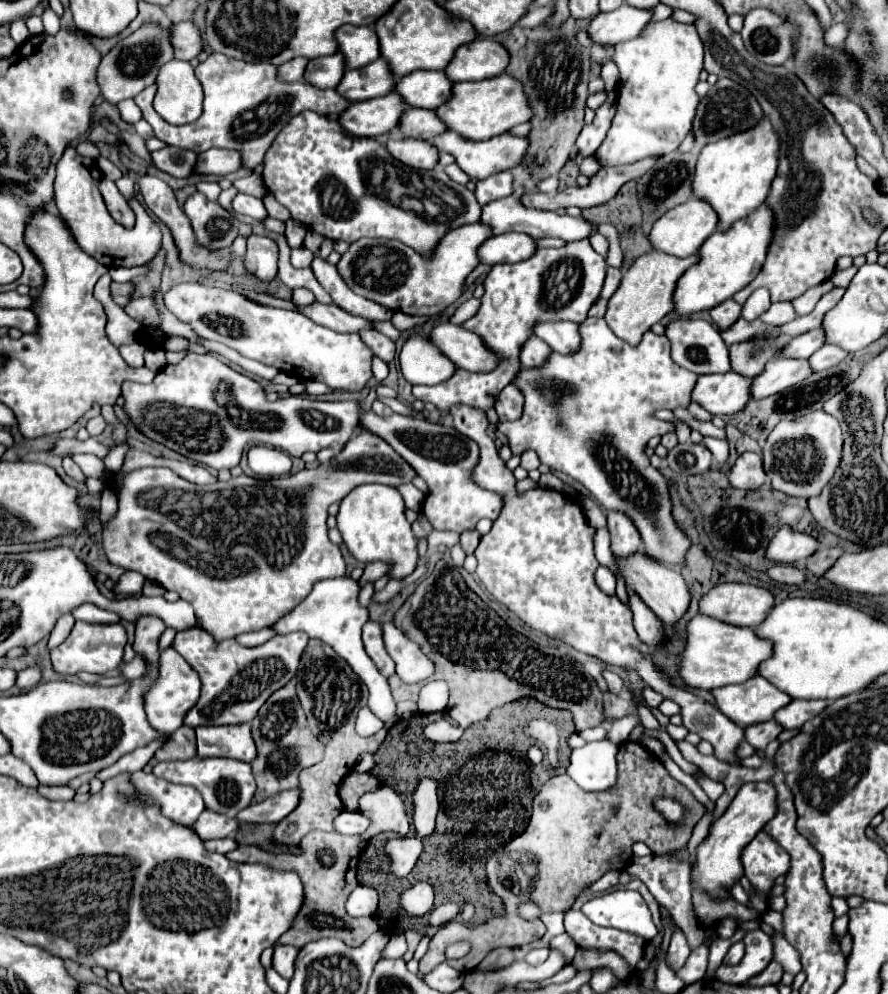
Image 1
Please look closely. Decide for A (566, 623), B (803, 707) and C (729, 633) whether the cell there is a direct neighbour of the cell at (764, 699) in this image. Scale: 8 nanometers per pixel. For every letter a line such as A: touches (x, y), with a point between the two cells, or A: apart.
A: touches (728, 717)
B: touches (781, 707)
C: touches (734, 683)

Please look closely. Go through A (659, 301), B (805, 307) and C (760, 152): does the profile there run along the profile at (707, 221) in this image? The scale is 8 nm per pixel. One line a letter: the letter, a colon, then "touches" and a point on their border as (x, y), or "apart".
A: touches (674, 255)
B: apart
C: touches (710, 205)

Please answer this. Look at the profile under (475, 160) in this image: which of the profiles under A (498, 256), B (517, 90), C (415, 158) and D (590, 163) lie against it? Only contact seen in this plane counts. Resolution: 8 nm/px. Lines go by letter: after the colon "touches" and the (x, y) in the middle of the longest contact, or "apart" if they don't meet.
A: apart
B: touches (473, 139)
C: touches (436, 147)
D: apart

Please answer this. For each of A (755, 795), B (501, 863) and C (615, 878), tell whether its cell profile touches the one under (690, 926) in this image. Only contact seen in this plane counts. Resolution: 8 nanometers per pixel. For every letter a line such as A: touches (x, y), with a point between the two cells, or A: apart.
A: touches (690, 875)
B: touches (663, 853)
C: touches (629, 873)

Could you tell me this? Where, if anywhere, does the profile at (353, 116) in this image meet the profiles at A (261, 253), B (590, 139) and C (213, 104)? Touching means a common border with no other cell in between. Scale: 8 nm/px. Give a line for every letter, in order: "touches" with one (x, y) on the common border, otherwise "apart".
A: apart
B: apart
C: touches (344, 110)

